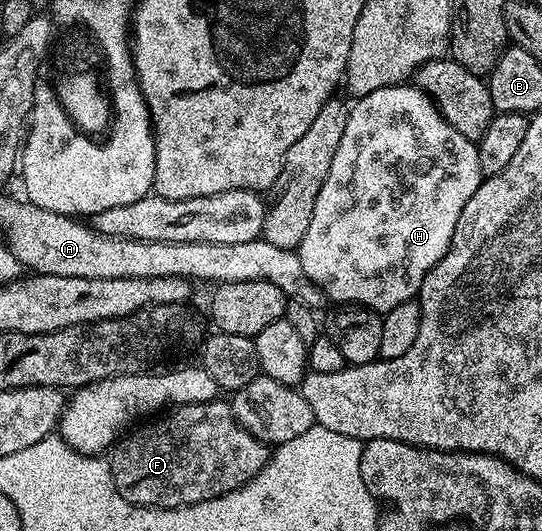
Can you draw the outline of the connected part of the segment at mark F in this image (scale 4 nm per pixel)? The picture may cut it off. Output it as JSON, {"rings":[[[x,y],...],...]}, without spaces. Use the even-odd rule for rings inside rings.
{"rings":[[[217,397],[208,403],[185,403],[168,410],[159,418],[151,421],[156,423],[143,425],[148,427],[135,429],[140,431],[132,430],[126,438],[116,442],[109,455],[117,493],[138,507],[191,507],[230,491],[238,491],[241,485],[261,473],[269,458],[268,444],[257,441],[257,437],[240,425],[231,411],[230,402],[223,400],[222,403],[222,398]]]}

